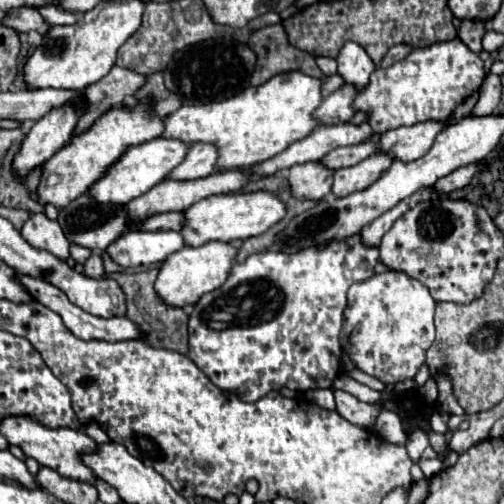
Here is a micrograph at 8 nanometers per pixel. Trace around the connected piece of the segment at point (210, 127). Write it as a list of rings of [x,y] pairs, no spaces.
[[[288,71],[274,75],[258,87],[248,87],[232,99],[184,105],[176,113],[164,119],[164,137],[180,139],[186,143],[206,141],[218,147],[218,169],[242,169],[262,163],[282,153],[294,141],[304,139],[318,127],[314,111],[324,101],[322,79],[304,75],[300,71]]]

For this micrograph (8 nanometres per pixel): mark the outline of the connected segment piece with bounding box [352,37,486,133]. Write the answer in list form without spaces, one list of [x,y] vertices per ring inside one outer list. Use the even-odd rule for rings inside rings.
[[[458,37],[448,43],[434,43],[432,47],[412,49],[412,53],[388,69],[376,69],[370,83],[358,93],[352,107],[368,113],[368,123],[376,133],[414,125],[420,121],[444,121],[454,107],[476,91],[484,81],[484,63]]]

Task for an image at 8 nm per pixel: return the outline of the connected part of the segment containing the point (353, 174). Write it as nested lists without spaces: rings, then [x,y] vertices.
[[[376,153],[376,155],[360,161],[358,165],[338,169],[334,173],[332,193],[336,197],[346,197],[346,195],[350,195],[354,191],[362,191],[362,189],[370,187],[392,165],[392,161],[394,159],[388,153]]]

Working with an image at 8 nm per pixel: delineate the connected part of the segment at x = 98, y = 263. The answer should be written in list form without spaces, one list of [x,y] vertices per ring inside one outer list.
[[[92,253],[86,259],[86,263],[84,263],[84,275],[94,277],[94,279],[98,279],[98,277],[104,275],[104,263],[102,263],[102,257],[98,253]]]

